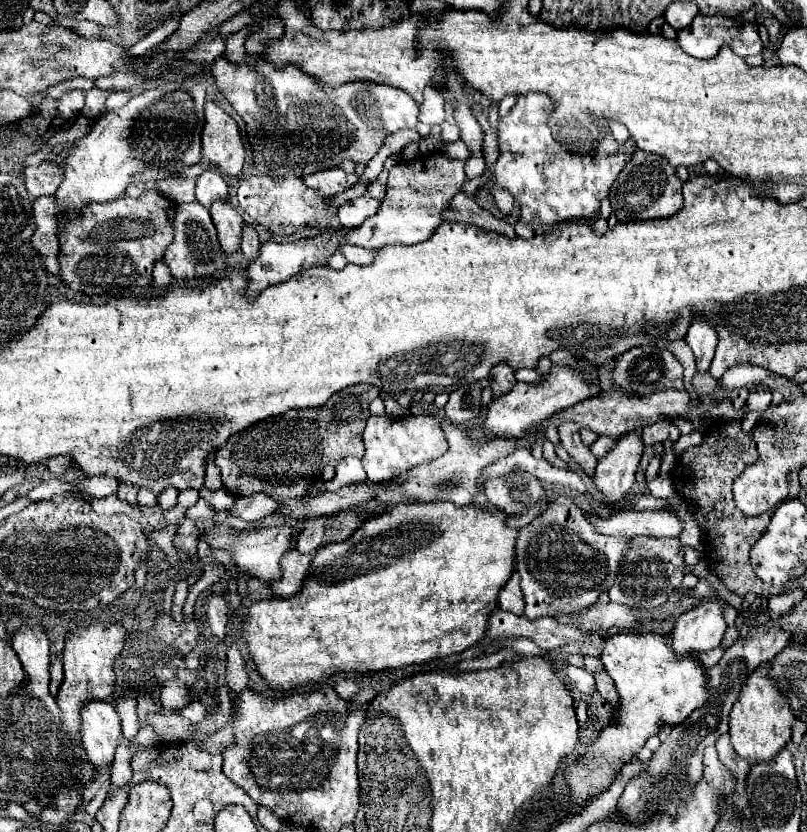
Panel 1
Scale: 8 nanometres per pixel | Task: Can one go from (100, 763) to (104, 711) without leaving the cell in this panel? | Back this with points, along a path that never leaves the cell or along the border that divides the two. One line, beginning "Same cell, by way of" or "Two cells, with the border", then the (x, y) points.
Same cell, by way of (90, 741), (110, 724)

